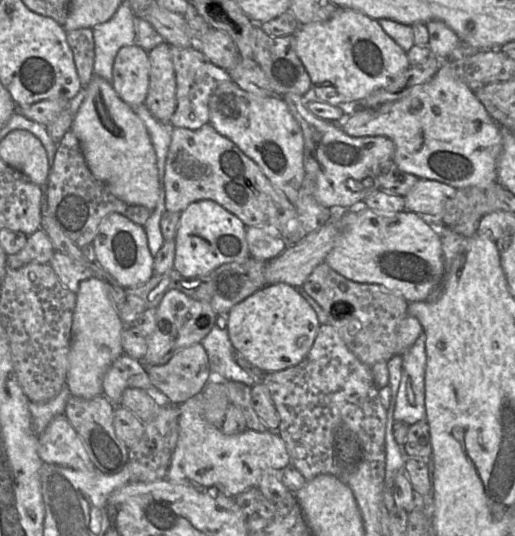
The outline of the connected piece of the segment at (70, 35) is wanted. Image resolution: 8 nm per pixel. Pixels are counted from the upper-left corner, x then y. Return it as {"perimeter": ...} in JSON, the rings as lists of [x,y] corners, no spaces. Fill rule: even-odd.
{"perimeter":[[[92,28],[67,31],[66,39],[73,52],[81,86],[85,88],[94,76],[95,50]]]}

